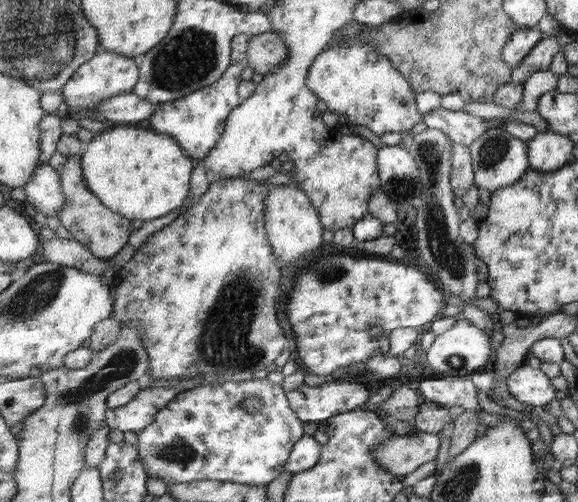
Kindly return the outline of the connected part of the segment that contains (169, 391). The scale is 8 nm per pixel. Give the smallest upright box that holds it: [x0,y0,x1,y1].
[105,386,181,434]

